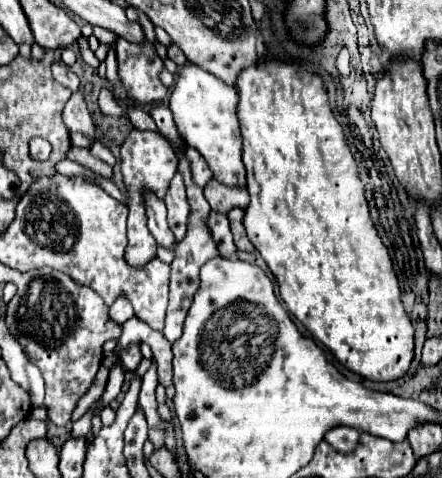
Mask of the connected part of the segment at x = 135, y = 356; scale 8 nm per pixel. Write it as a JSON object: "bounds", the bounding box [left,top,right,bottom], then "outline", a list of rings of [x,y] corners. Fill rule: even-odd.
{"bounds":[119,344,143,372],"outline":[[[129,344],[127,348],[123,348],[123,350],[121,350],[121,354],[119,354],[119,358],[121,358],[121,362],[125,364],[125,368],[127,368],[127,370],[135,372],[135,370],[137,370],[137,366],[139,366],[139,362],[143,360],[141,350],[139,350],[139,344]]]}

